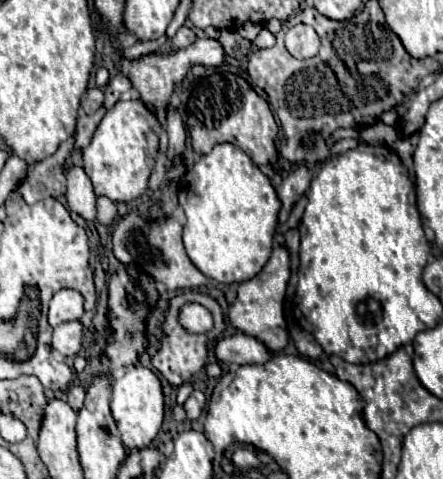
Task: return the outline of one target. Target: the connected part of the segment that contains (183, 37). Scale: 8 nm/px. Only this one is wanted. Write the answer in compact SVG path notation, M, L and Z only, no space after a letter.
M181 26L181 28L179 28L179 32L173 36L173 48L175 48L175 50L185 48L185 46L193 44L195 40L197 40L195 32L193 32L191 28L187 28L187 26Z

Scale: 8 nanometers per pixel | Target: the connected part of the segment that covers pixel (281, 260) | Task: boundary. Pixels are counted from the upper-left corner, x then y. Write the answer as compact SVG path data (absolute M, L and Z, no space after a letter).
M275 246L265 268L251 280L245 280L237 286L237 298L229 308L229 322L235 330L249 334L263 342L269 352L281 352L287 348L287 324L283 318L283 298L285 286L289 280L289 254L283 246Z

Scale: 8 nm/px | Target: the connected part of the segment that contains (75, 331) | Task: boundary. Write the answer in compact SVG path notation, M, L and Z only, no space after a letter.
M65 322L53 330L53 348L63 356L77 356L81 350L81 322Z

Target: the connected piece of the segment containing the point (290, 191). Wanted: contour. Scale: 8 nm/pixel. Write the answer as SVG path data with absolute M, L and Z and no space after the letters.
M304 166L297 167L289 173L289 176L283 180L283 184L277 188L279 200L283 202L281 214L279 214L279 222L285 222L289 218L289 212L293 208L293 204L305 194L305 190L309 188L312 179L312 173Z

